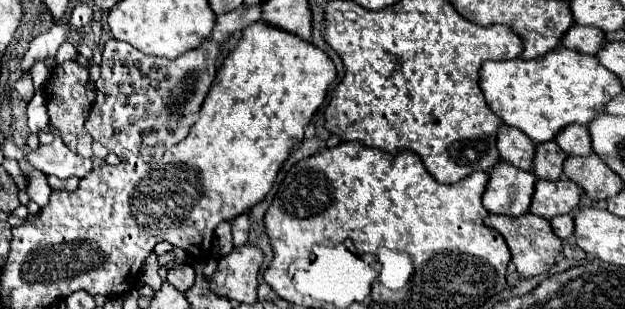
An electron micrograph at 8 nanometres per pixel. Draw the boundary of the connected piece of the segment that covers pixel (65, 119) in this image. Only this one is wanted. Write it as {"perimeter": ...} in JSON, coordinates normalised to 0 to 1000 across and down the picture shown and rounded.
{"perimeter":[[[107,197],[98,217],[88,217],[82,256],[72,269],[69,294],[75,307],[75,366],[78,366],[78,392],[98,424],[98,443],[104,456],[104,469],[123,495],[126,508],[149,508],[149,482],[146,482],[146,437],[136,417],[136,385],[142,372],[146,333],[136,314],[136,288],[139,288],[139,262],[142,262],[142,230],[126,210],[123,197]]]}

